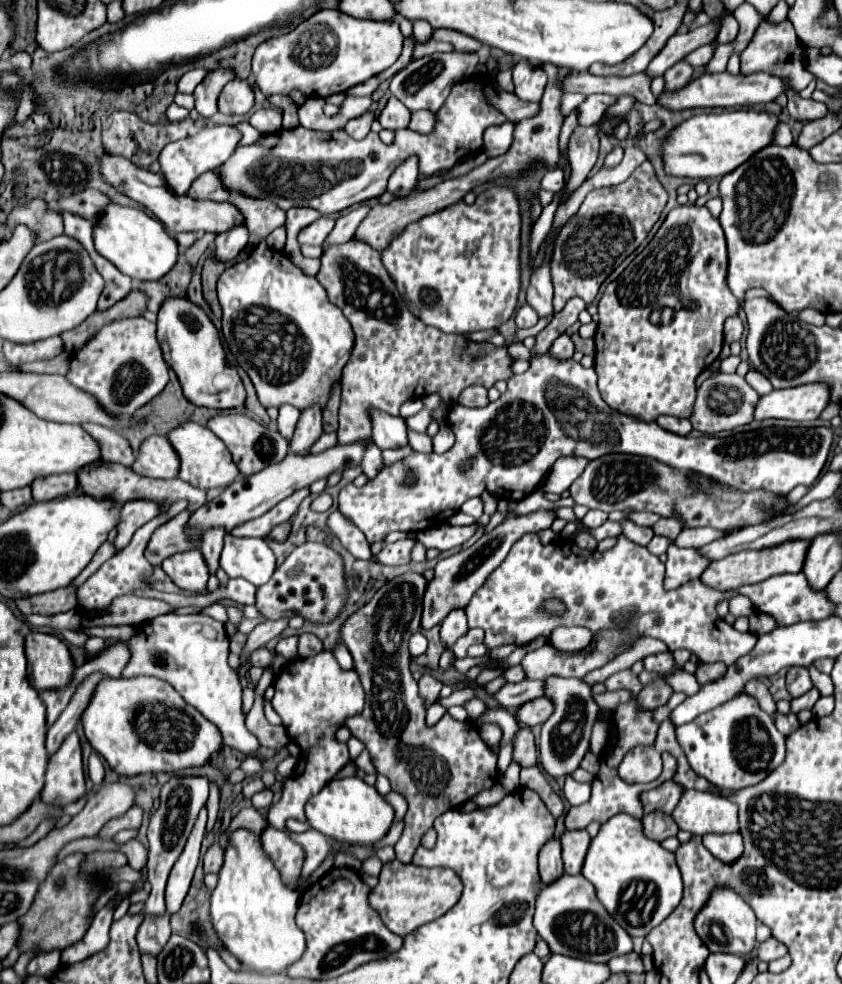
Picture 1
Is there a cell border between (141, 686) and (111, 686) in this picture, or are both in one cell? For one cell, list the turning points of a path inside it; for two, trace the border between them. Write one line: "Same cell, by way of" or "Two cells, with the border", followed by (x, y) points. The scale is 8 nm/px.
Same cell, by way of (126, 685)

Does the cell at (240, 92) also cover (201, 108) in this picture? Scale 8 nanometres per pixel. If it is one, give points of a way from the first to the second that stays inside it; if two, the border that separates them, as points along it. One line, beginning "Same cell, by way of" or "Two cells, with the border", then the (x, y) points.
Two cells, with the border (219, 111), (218, 100), (220, 94), (222, 93), (222, 90), (224, 89), (224, 86), (227, 86), (228, 82), (233, 82), (234, 80), (239, 79)

